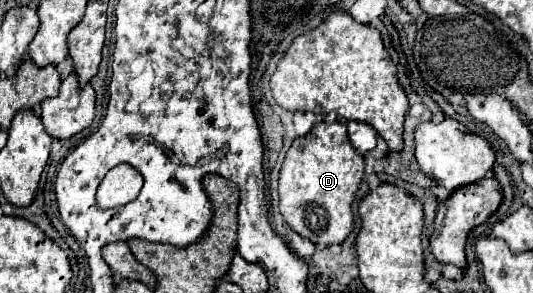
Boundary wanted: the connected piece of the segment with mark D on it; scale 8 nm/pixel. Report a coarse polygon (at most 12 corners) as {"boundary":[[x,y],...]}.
{"boundary":[[344,122],[290,146],[280,212],[316,246],[354,230],[364,158]]}

